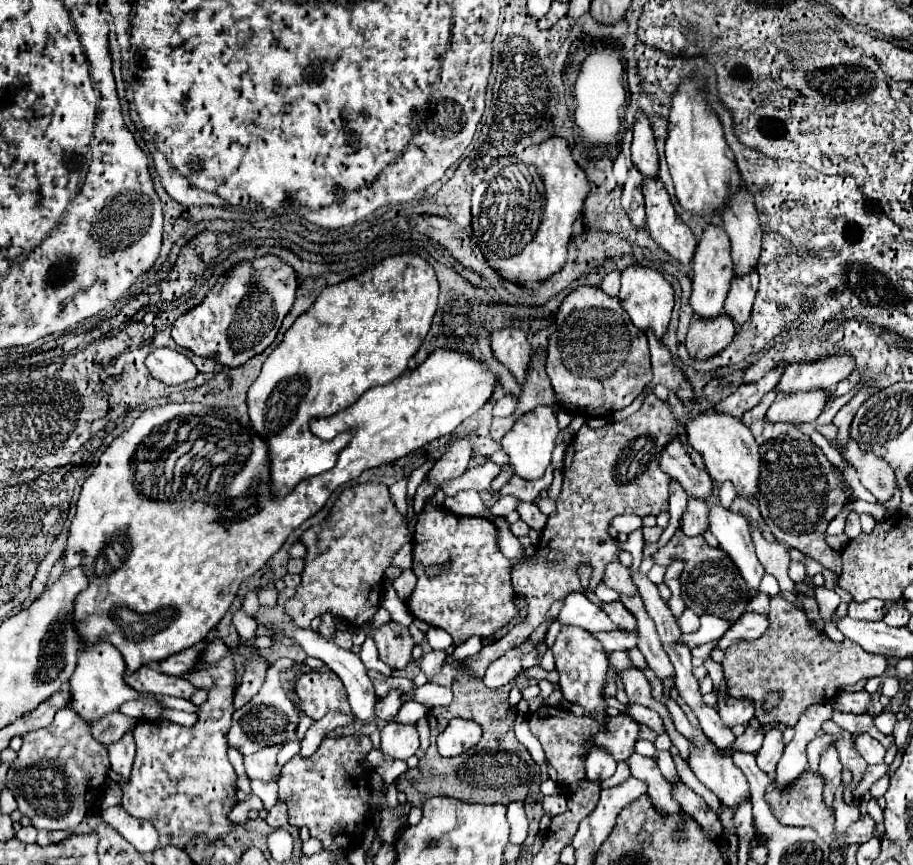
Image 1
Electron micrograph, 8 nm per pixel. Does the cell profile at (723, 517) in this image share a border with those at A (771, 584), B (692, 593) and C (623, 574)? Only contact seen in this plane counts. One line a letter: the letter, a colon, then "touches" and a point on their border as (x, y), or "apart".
A: touches (760, 582)
B: touches (737, 568)
C: apart

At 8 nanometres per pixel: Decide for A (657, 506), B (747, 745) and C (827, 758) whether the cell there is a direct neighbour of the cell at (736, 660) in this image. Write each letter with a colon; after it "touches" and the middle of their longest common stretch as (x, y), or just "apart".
A: apart
B: touches (760, 720)
C: apart

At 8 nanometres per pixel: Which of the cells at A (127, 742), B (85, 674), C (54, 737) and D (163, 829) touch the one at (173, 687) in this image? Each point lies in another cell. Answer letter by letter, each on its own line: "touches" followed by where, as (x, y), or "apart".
A: apart
B: touches (127, 684)
C: apart
D: touches (189, 682)

